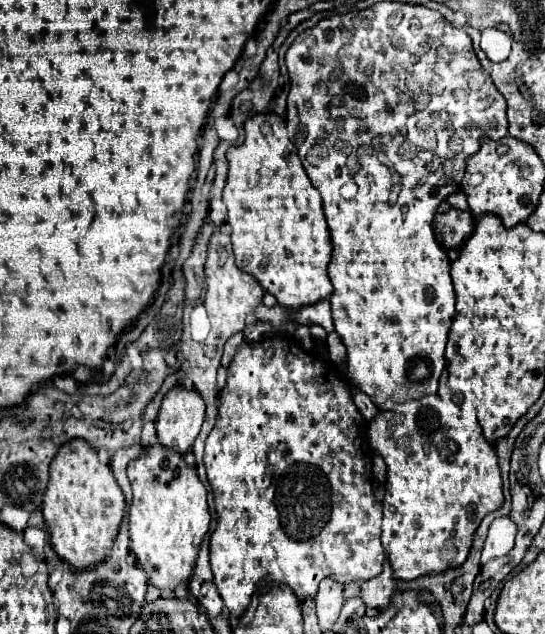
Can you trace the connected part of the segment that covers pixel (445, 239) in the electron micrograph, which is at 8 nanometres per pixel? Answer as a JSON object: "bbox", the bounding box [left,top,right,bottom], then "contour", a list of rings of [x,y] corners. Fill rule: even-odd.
{"bbox":[432,209,474,249],"contour":[[[450,209],[448,213],[438,213],[432,221],[432,227],[440,247],[458,249],[470,239],[474,231],[474,217],[470,211]]]}

